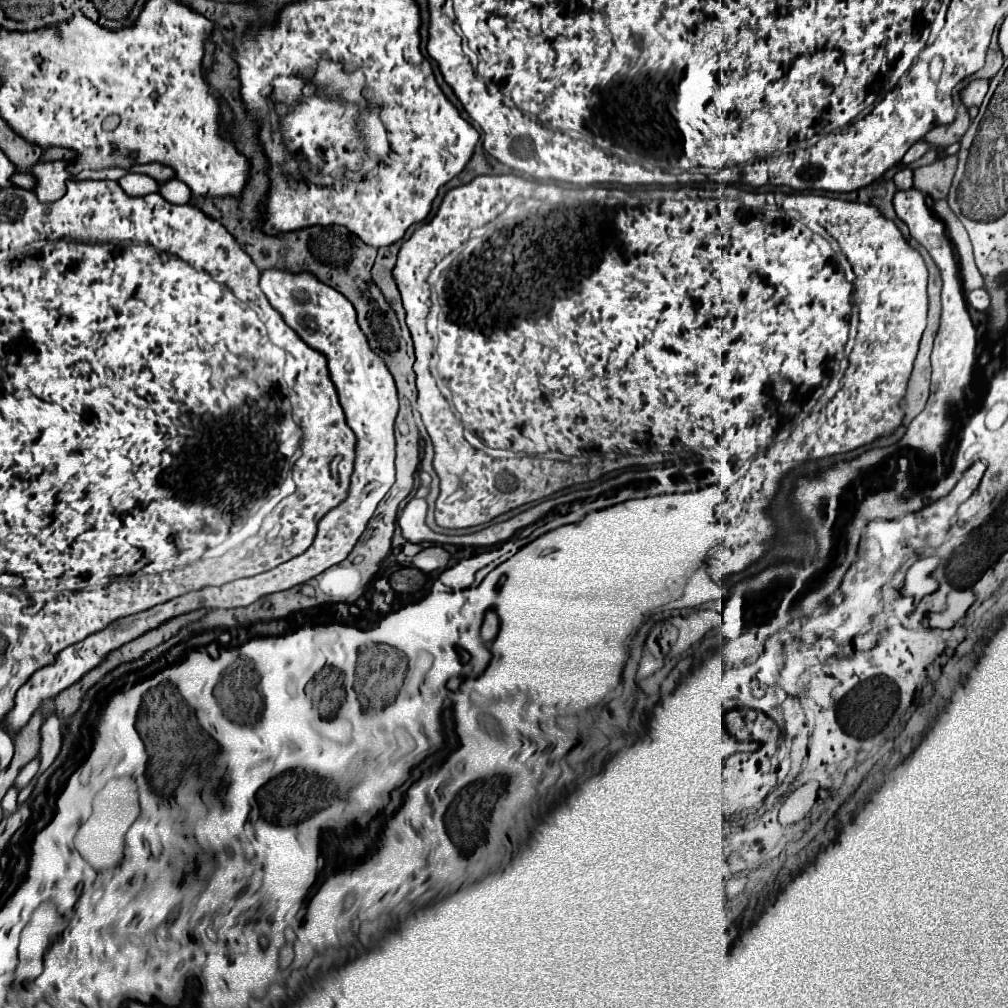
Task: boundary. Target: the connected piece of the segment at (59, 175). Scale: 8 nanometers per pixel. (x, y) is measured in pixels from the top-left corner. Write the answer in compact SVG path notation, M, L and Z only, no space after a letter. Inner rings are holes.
M37 162L31 172L37 176L37 186L35 186L35 194L41 202L53 202L57 198L61 198L65 194L65 182L69 178L75 178L71 176L69 172L69 164L71 162Z

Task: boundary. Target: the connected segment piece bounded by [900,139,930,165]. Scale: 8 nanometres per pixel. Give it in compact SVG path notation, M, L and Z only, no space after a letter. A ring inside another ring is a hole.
M921 139L909 148L900 163L903 165L909 165L910 163L921 158L929 149L930 144L924 139Z

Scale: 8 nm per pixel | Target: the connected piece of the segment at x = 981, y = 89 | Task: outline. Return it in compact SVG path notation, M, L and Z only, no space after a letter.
M975 80L971 82L963 92L961 92L961 100L967 108L971 106L981 106L985 94L987 94L987 88L989 88L989 82L987 80Z

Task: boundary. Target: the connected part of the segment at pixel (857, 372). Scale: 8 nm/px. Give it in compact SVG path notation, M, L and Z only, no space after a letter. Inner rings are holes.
M515 174L477 176L477 178L471 180L469 184L449 190L447 196L445 196L443 202L441 202L441 208L439 208L437 216L435 216L429 224L423 224L421 228L417 228L417 230L413 232L413 236L411 236L407 242L403 242L403 246L401 246L398 253L395 268L393 268L393 276L401 294L403 307L406 311L405 322L407 322L407 328L409 328L409 332L411 332L413 348L415 348L415 364L413 364L413 372L415 372L415 384L417 384L417 410L419 410L419 414L421 414L423 426L425 426L425 430L427 430L427 434L429 434L429 438L431 438L431 442L433 442L433 450L435 450L435 456L433 456L433 470L435 470L437 476L439 476L439 488L441 488L441 494L439 494L439 498L437 498L437 502L435 502L435 522L437 522L437 526L449 528L449 530L461 530L461 528L481 526L481 524L487 524L487 522L491 522L493 518L497 518L497 516L501 516L501 514L505 514L505 512L509 512L509 510L515 510L515 508L525 506L525 504L543 502L543 500L551 498L551 496L553 496L555 492L559 492L559 490L565 490L565 488L571 488L571 486L577 486L577 484L583 484L583 482L593 482L593 480L597 480L597 478L601 478L601 476L605 476L605 474L609 474L609 472L613 472L613 470L621 470L621 466L651 467L653 465L676 463L679 460L687 461L695 456L700 458L711 458L712 469L714 469L714 462L721 462L721 466L725 466L718 475L723 475L723 478L725 475L727 481L725 485L720 484L719 489L722 492L721 494L727 492L727 516L731 516L731 536L747 536L747 544L751 544L751 540L753 540L753 556L759 556L759 558L765 554L765 548L769 546L771 538L775 538L775 532L777 532L777 526L775 526L775 522L769 518L767 508L769 508L769 504L773 502L775 494L779 492L781 480L783 480L791 470L795 470L797 466L801 466L801 464L805 464L805 462L809 462L809 460L829 458L829 456L845 454L845 452L851 452L851 450L855 450L855 448L867 446L867 444L871 444L873 440L877 440L877 438L881 438L881 436L893 434L893 432L901 426L903 416L905 416L905 414L903 414L903 408L901 408L901 400L903 400L905 390L907 390L907 382L909 382L909 376L911 376L911 370L913 370L913 362L915 362L915 356L917 356L917 350L919 350L919 340L921 340L923 330L925 330L925 326L927 326L927 304L929 304L929 302L927 302L927 266L925 266L921 254L919 254L915 248L911 248L911 246L907 244L907 240L903 238L901 230L899 230L891 220L887 220L887 218L885 218L875 206L871 206L871 204L845 202L845 200L829 198L825 195L814 193L760 193L756 191L745 192L745 190L737 190L737 188L727 188L723 198L705 198L705 189L703 190L702 188L690 186L681 187L677 190L670 188L649 190L647 187L644 188L641 186L637 187L636 190L617 190L617 188L615 188L615 190L605 190L605 188L601 186L597 186L596 188L595 186L591 186L591 188L573 190L573 188L562 188L556 184L525 180L525 178L515 176ZM484 226L485 236L480 236L479 240L477 240L477 238L471 240L471 233L473 235L474 230L475 232L478 231L478 233L479 230L481 230L482 233L482 228ZM470 241L479 242L479 246L475 248L475 244L473 244L473 250L467 252L467 268L465 268L465 266L457 266L457 270L453 272L453 276L451 276L451 280L449 280L449 284L447 284L446 275L450 270L453 270L453 265L452 263L442 263L441 260L447 256L449 250L455 250L455 248L459 248L461 244L470 243ZM505 244L507 244L507 248L511 248L511 256L519 256L519 264L511 264L511 260L507 260L507 256L505 256ZM483 276L487 276L487 284L479 284L479 280L483 280ZM447 296L475 296L475 318L471 318L471 328L467 325L460 325L447 320L448 314L451 311L447 302ZM425 316L427 316L427 330L425 330ZM436 354L438 360L437 365L434 369L429 369L429 360L436 356ZM819 396L835 396L835 398L833 398L821 412L807 416L805 422L803 422L801 426L797 426L785 442L775 442L775 436L777 436L781 430L787 428L787 414L783 414L781 408L783 408L785 404L789 404L789 402L803 402L803 404L809 402L809 404L811 404L811 400L813 400L813 404L815 404L815 400L817 400ZM465 430L473 431L477 436L481 436L487 448L507 448L507 450L515 452L515 458L509 458L509 460L493 460L493 458L485 456L483 452L473 450L473 448L467 444L467 440L463 438ZM549 450L559 450L559 452L563 452L565 456L575 454L575 450L579 450L579 456L581 456L581 454L587 454L587 452L597 452L597 450L603 452L603 454L616 452L617 454L628 453L634 456L627 456L627 454L625 454L625 456L617 458L615 462L603 464L601 468L597 468L597 466L573 466L573 464L561 462L561 472L557 472L557 470L551 470L553 462L549 462L549 460L542 458L542 455L544 455L545 452L549 452ZM751 458L755 458L755 460L753 460L751 466L749 466L749 476L745 476L746 474L734 474L734 468L741 466L743 462L747 462L747 460L751 460Z

